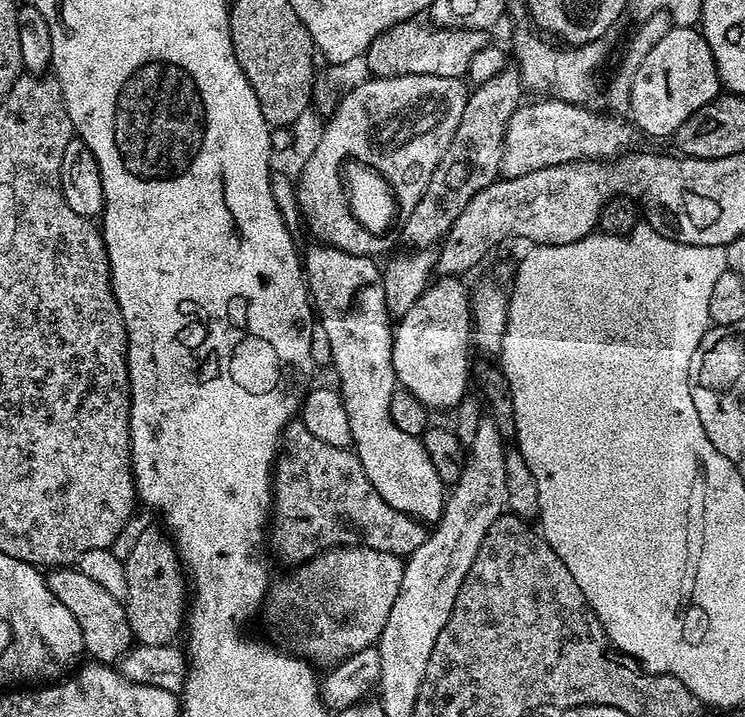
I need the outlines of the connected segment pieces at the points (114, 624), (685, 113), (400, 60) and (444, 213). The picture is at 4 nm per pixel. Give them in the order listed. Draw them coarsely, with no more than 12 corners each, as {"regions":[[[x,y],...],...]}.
{"regions":[[[75,567],[49,571],[84,652],[119,661],[133,647],[126,608]],[[673,26],[633,76],[630,116],[671,137],[721,92],[703,31]],[[390,26],[366,53],[376,78],[469,75],[482,28]],[[515,67],[471,89],[415,203],[408,246],[436,246],[500,176]]]}

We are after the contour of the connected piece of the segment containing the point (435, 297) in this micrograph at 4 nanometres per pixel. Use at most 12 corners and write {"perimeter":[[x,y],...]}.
{"perimeter":[[460,278],[399,317],[397,385],[429,410],[468,392],[474,321]]}

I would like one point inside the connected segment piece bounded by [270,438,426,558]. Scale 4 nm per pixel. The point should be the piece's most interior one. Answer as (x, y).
(331, 496)

